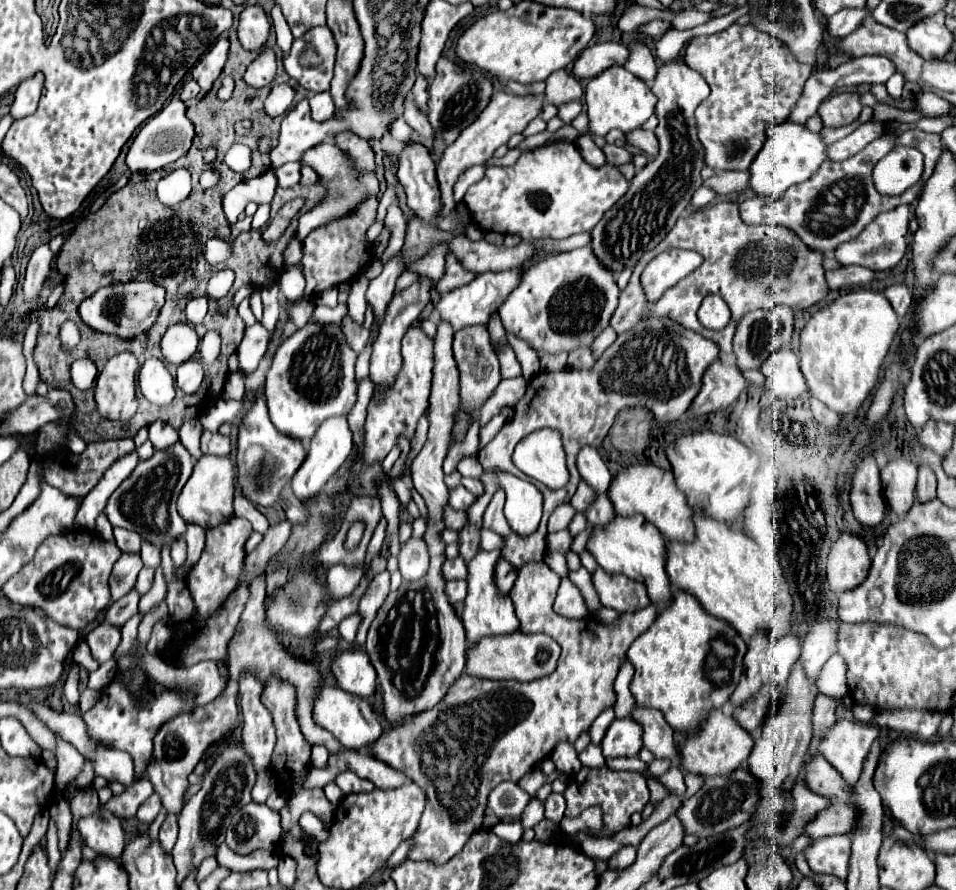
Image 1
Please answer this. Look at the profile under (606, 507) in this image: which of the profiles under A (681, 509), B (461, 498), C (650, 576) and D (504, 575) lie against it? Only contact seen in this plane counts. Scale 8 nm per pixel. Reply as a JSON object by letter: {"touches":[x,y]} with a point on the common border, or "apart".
{"A":{"touches":[611,503]},"B":"apart","C":{"touches":[604,524]},"D":"apart"}

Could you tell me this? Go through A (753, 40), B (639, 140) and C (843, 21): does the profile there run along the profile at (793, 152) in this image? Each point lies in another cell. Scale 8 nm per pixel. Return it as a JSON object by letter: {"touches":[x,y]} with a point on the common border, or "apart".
{"A":{"touches":[764,140]},"B":"apart","C":"apart"}

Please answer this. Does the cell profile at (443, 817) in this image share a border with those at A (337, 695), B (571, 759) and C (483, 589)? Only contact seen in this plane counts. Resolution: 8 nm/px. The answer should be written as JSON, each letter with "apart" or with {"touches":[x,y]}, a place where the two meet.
{"A":{"touches":[379,737]},"B":{"touches":[558,744]},"C":{"touches":[514,611]}}

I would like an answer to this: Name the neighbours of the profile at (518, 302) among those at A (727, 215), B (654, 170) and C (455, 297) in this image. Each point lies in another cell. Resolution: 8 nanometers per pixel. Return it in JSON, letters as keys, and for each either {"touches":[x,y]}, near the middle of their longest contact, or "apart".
{"A":{"touches":[616,307]},"B":{"touches":[600,261]},"C":{"touches":[511,291]}}

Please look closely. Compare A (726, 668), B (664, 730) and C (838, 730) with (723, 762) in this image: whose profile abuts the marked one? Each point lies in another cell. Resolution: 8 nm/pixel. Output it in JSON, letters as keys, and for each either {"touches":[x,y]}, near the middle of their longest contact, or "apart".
{"A":{"touches":[702,722]},"B":{"touches":[677,747]},"C":"apart"}

